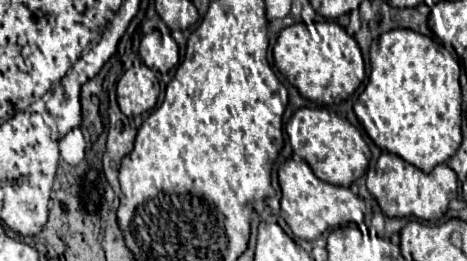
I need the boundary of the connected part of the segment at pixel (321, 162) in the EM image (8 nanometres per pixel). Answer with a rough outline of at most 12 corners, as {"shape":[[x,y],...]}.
{"shape":[[300,108],[292,150],[320,180],[350,186],[368,146],[346,118]]}

